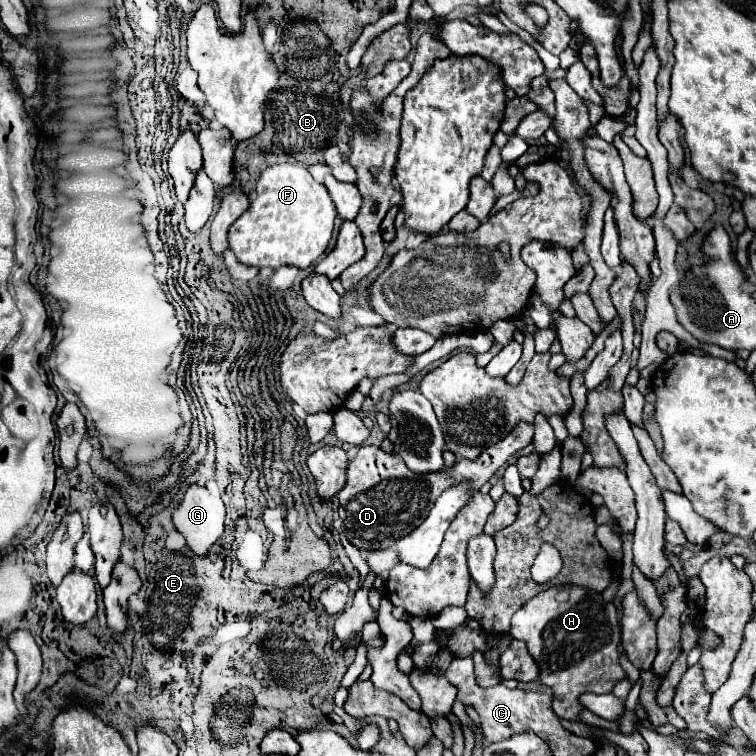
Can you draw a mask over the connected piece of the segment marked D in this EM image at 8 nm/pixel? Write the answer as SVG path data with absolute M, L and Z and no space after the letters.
M519 424L499 444L489 446L475 460L457 458L453 468L431 474L415 474L407 470L405 462L397 454L387 454L379 446L361 446L347 468L347 484L339 492L339 506L343 512L343 532L347 540L359 550L383 550L391 548L399 538L415 530L429 514L435 500L443 490L457 482L471 482L469 490L479 490L489 478L519 450L533 440L533 424Z

